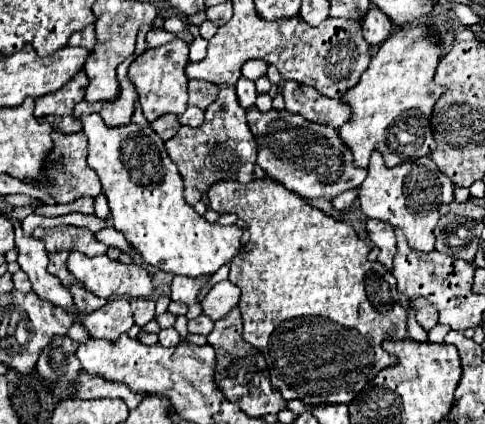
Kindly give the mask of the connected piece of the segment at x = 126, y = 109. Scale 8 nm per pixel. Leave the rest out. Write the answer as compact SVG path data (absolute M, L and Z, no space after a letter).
M123 67L117 69L117 77L119 77L119 83L121 83L119 101L113 101L113 103L87 103L87 101L81 101L81 103L75 105L73 117L79 119L83 113L97 113L97 115L101 115L101 119L105 121L107 127L121 127L121 125L131 123L137 93L135 93L135 87L131 85L129 77L127 77L127 71L123 71Z

